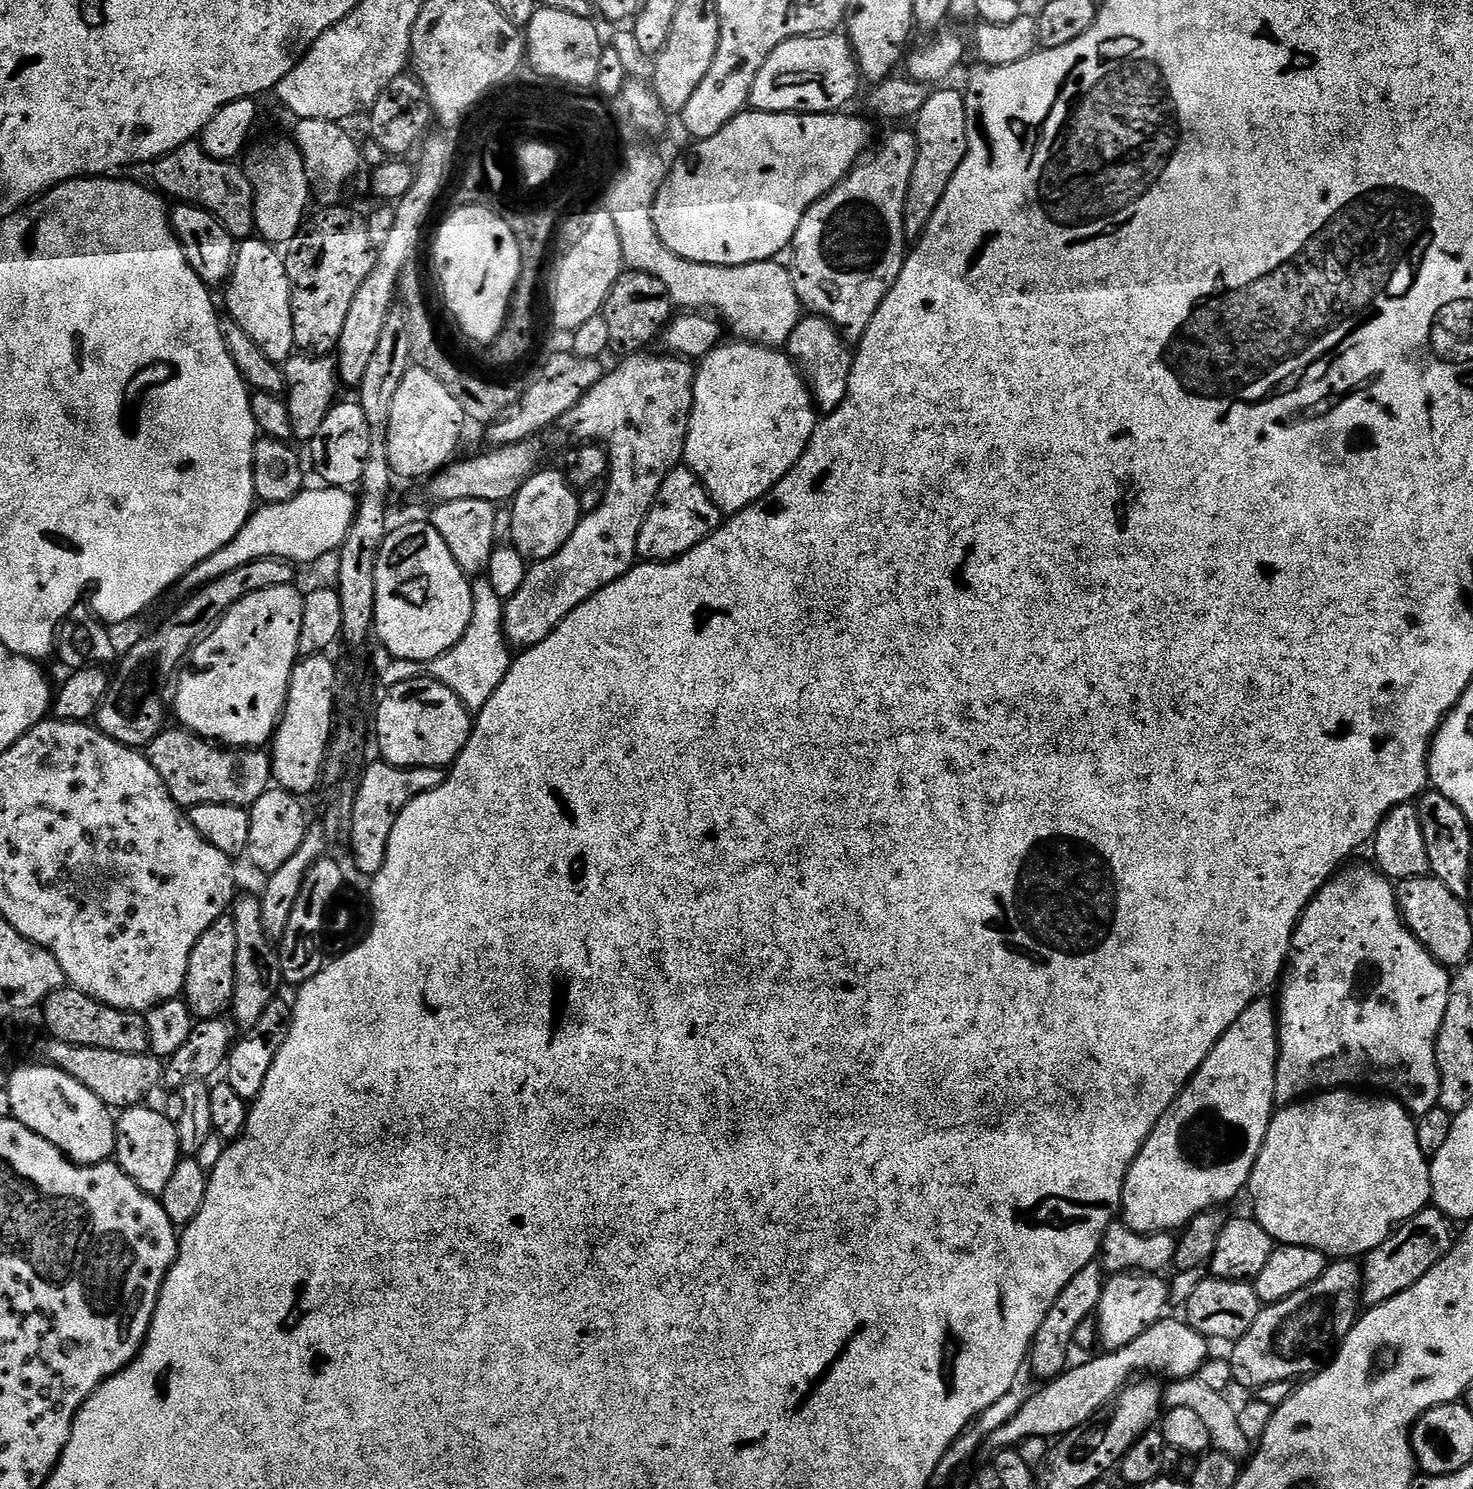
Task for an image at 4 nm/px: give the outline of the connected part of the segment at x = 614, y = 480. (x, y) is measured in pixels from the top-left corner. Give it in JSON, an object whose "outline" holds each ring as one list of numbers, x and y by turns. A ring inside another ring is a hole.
{"outline":[[637,354,635,356,625,356,619,361,620,365,616,369,605,371,604,377,595,384,591,390,580,399,578,406,574,406,574,410,570,410,559,420,559,427,572,428,575,424,580,424,579,439,584,442,599,442,608,450,608,475,606,477,606,485,608,484,608,516,588,516,585,515,579,526,576,528,574,537,574,548,576,544,576,564,556,564,560,562,548,562,543,566,529,567,526,578,522,582,522,586,518,586,518,594,514,594,504,604,504,639,508,641,513,649,523,650,525,648,533,648,538,642,542,642,561,622,571,614,578,606,582,606,582,602,586,602,598,590,602,590,610,582,614,582,619,576,624,576,637,563,636,543,638,542,638,534,642,530,642,522,646,518,646,514,650,510,650,506,654,502,654,498,658,494,658,490,662,486,662,482,666,478,666,474,670,474,673,468,677,467,684,459,684,443,686,442,686,434,688,433,688,423,690,422,690,414,692,413,692,403,694,402,694,382,696,381,696,368,683,356,673,356,671,354,663,354,664,356,648,356,649,354]]}

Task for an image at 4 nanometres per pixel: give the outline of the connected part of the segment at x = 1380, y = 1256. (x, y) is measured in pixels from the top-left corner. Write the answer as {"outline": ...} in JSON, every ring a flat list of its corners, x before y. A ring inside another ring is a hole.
{"outline":[[1435,1206,1424,1208,1414,1218,1401,1224,1373,1252,1362,1260,1362,1300,1365,1305,1375,1306,1402,1294,1414,1286,1437,1264,1454,1243,1454,1222]]}

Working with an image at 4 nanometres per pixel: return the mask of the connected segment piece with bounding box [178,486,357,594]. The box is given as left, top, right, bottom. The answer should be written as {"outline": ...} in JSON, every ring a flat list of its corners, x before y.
{"outline":[[305,487,304,491,288,502,257,507,249,516,246,526,238,530,231,542,222,546,218,554,210,554,206,562,198,562,198,566,194,566,190,574,181,578,179,591,184,591,184,594,196,592,222,578,222,574,230,574,230,570,238,570,238,566,246,566,246,562,254,562,258,558,278,558,287,560,293,566,301,566,300,564,312,564,331,552,333,555,343,546,352,519,356,517,357,497,343,488,319,487]]}

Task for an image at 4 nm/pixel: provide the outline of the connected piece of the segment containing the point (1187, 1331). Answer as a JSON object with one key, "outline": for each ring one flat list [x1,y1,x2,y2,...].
{"outline":[[1161,1318,1126,1346,1105,1351,1100,1354,1104,1356,1096,1356,1085,1364,1073,1363,1065,1368,1061,1376,1056,1376,1040,1386,1032,1397,1029,1395,1018,1414,1010,1418,1010,1422,998,1426,998,1430,992,1432,986,1441,987,1447,1003,1450,1016,1448,1026,1438,1048,1440,1065,1436,1089,1423,1093,1419,1091,1416,1099,1408,1107,1409,1124,1391,1129,1381,1141,1374,1155,1374,1160,1378,1168,1376,1169,1381,1195,1377,1200,1367,1210,1359,1210,1341,1207,1336,1198,1334,1198,1330,1191,1328,1183,1319,1168,1319]]}

